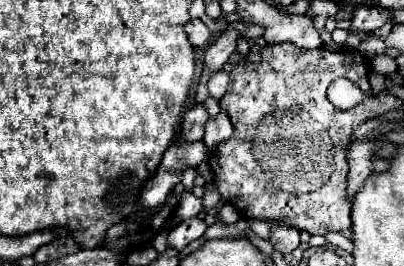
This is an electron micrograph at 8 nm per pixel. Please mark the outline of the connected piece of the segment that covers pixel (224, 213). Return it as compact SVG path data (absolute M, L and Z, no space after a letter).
M229 203L222 207L222 209L218 212L218 215L225 224L234 224L241 218L238 210Z

